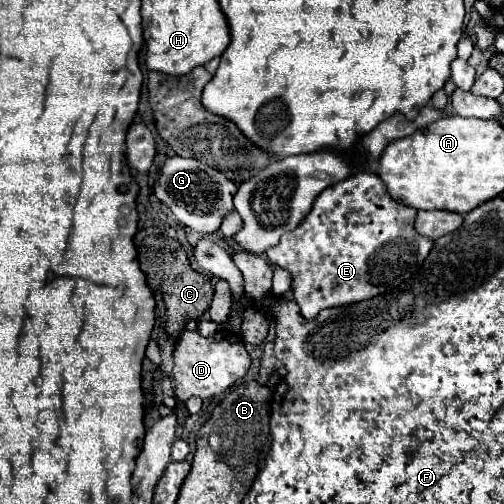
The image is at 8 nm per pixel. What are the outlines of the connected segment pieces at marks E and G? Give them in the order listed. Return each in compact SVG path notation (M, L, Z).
M360 170L346 180L322 190L300 226L296 226L296 230L292 232L286 232L280 238L278 246L266 250L266 256L292 274L294 300L298 302L304 318L314 320L320 310L328 306L346 306L396 288L420 268L434 242L428 242L428 238L420 238L420 234L412 230L412 218L416 218L416 210L412 206L390 198L384 182L374 172Z
M182 156L168 158L154 184L154 196L172 210L176 220L186 228L204 236L214 234L220 228L224 216L234 210L232 196L236 194L236 190L238 190L236 182L226 178L220 170L202 164L194 158L182 158Z

